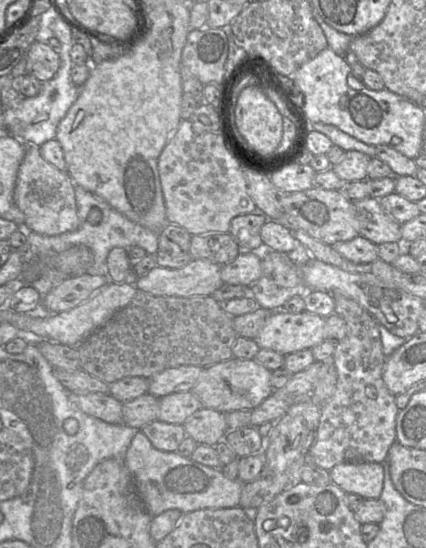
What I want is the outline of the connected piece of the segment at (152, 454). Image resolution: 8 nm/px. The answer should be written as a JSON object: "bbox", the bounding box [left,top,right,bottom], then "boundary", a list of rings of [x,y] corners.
{"bbox":[123,431,244,516],"boundary":[[[138,431],[123,456],[136,490],[151,516],[169,509],[189,513],[205,508],[231,508],[239,506],[244,482],[227,478],[221,468],[213,468],[183,457],[178,452],[156,449],[147,436]]]}

